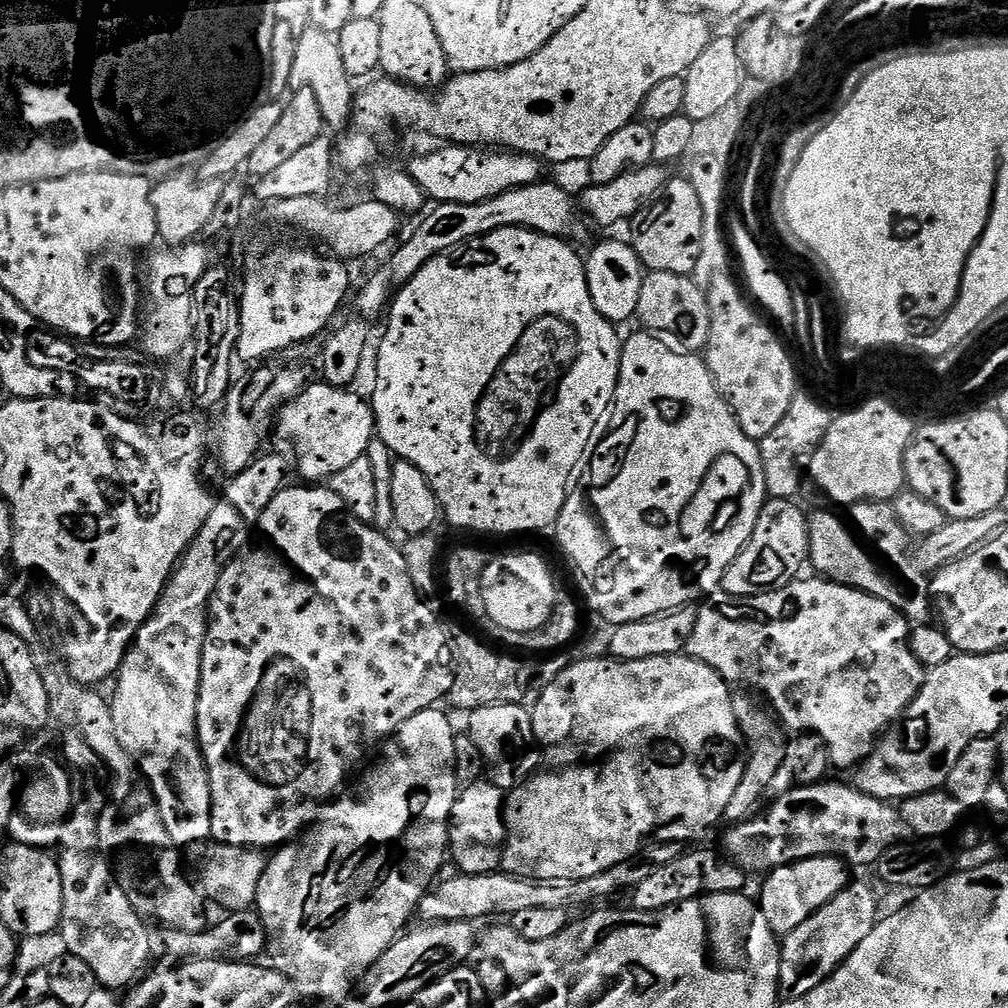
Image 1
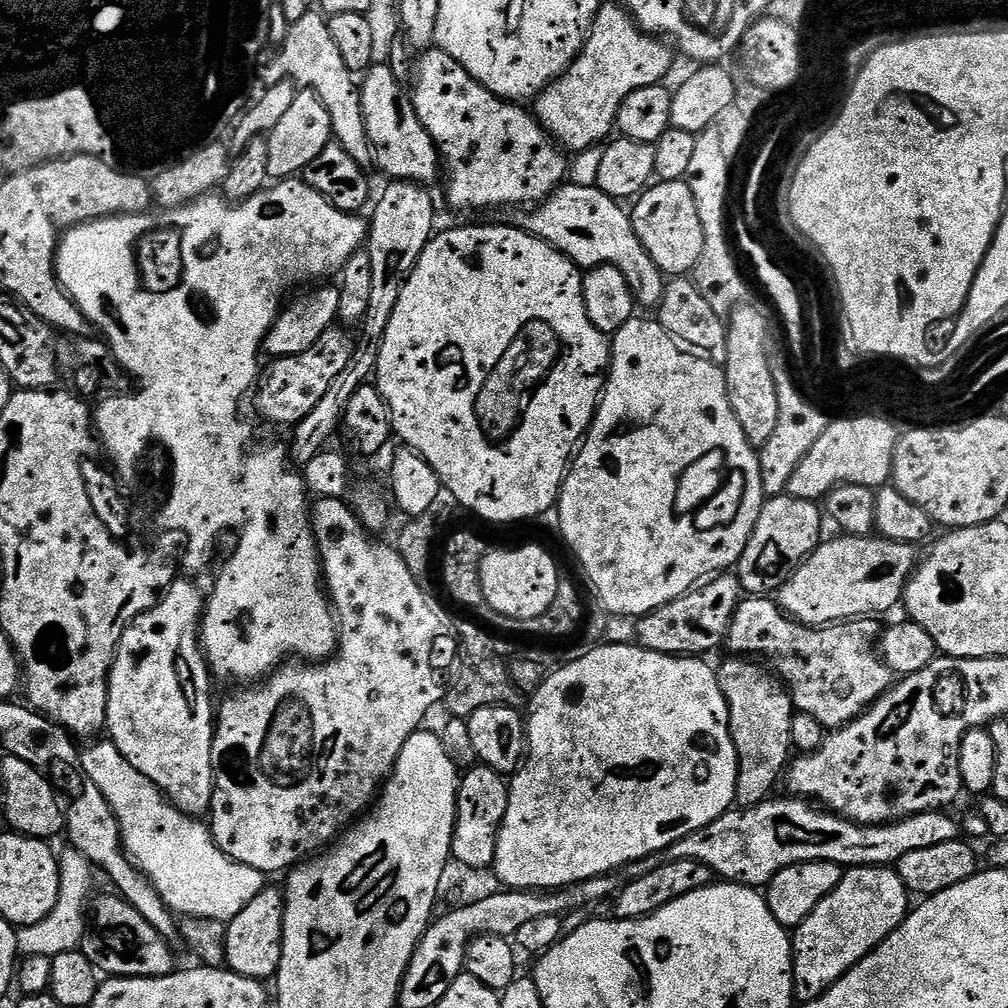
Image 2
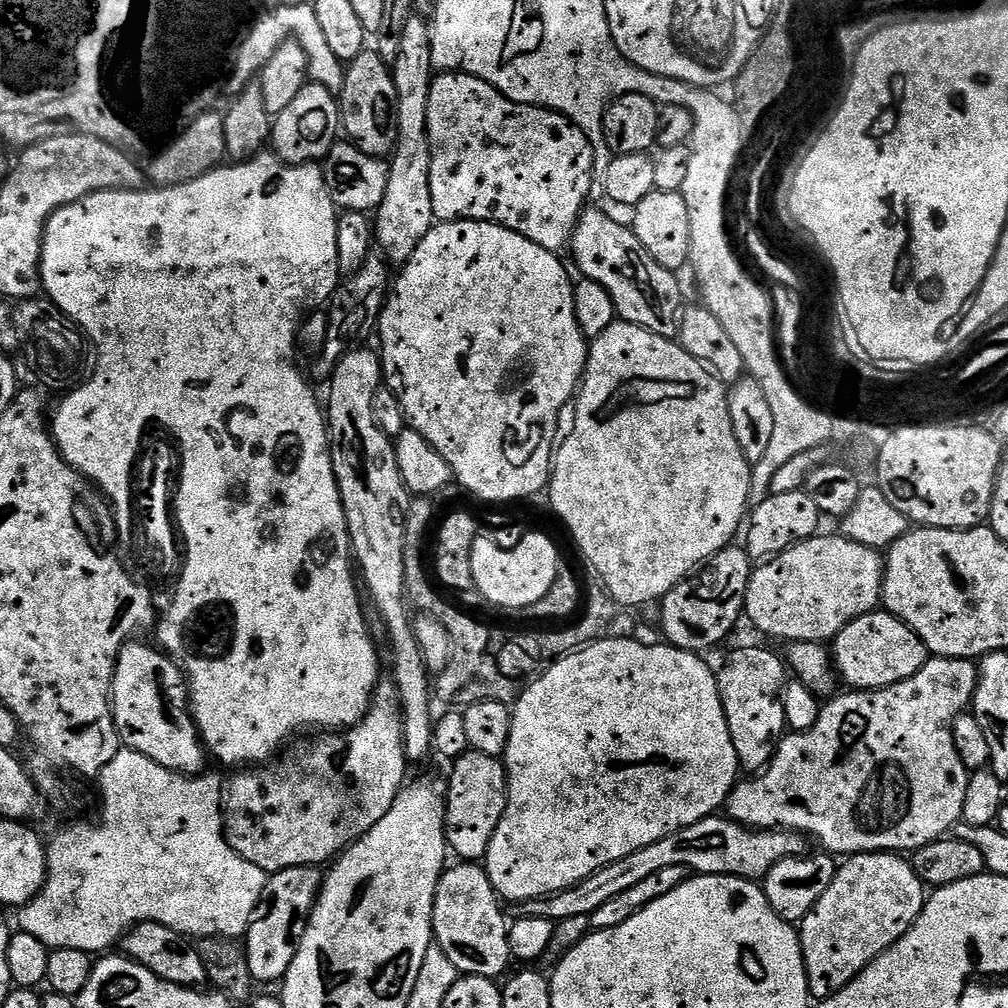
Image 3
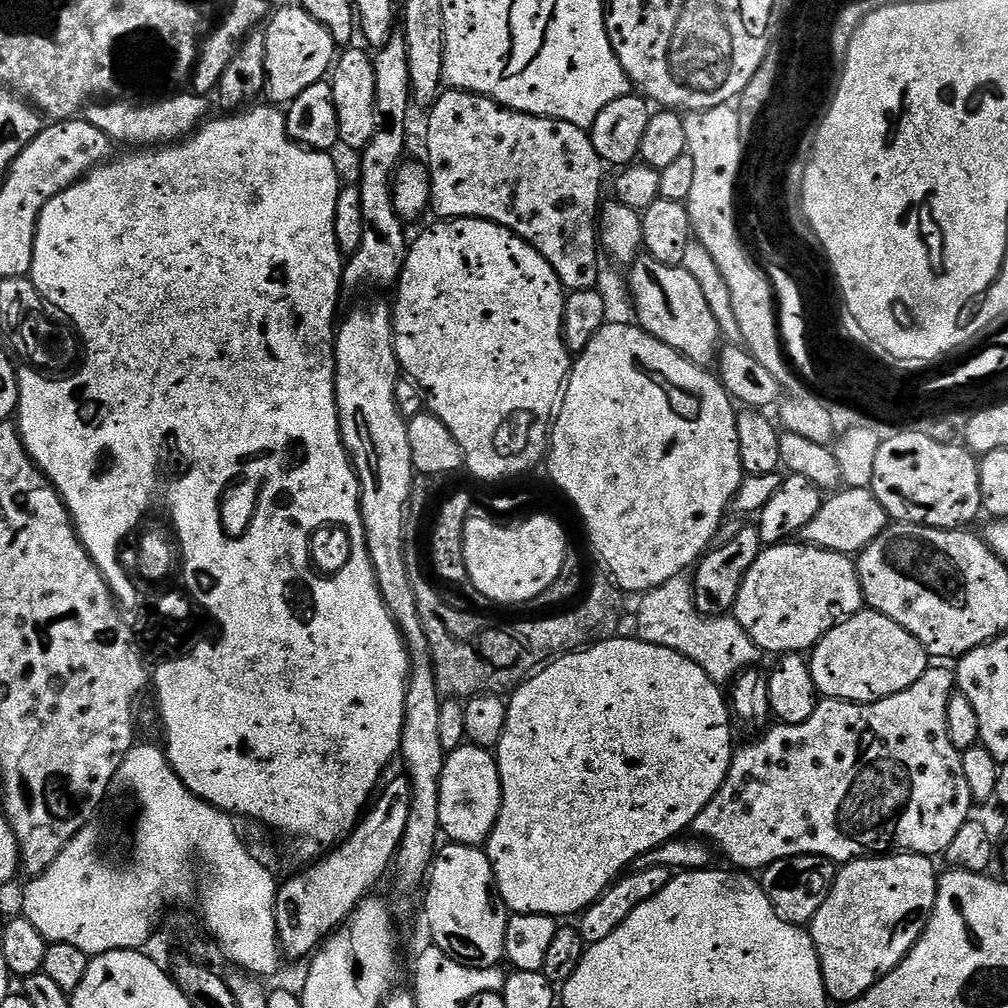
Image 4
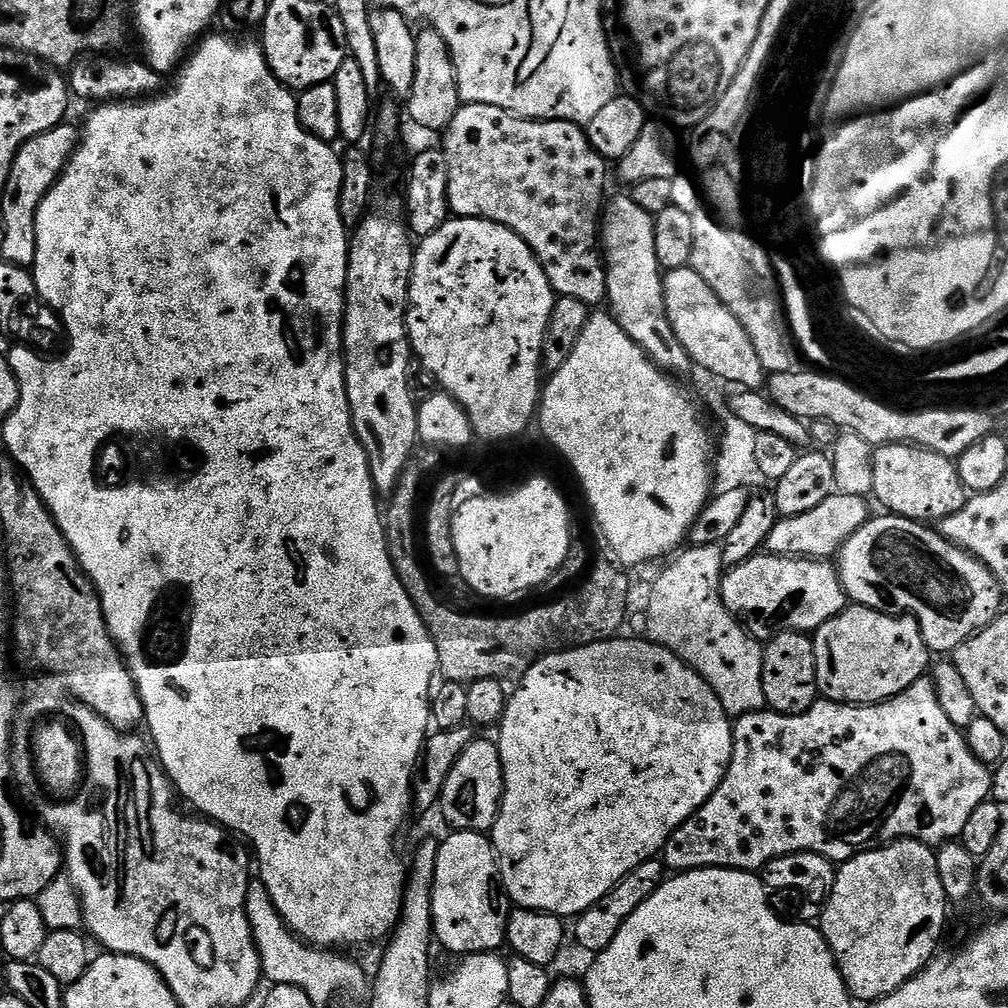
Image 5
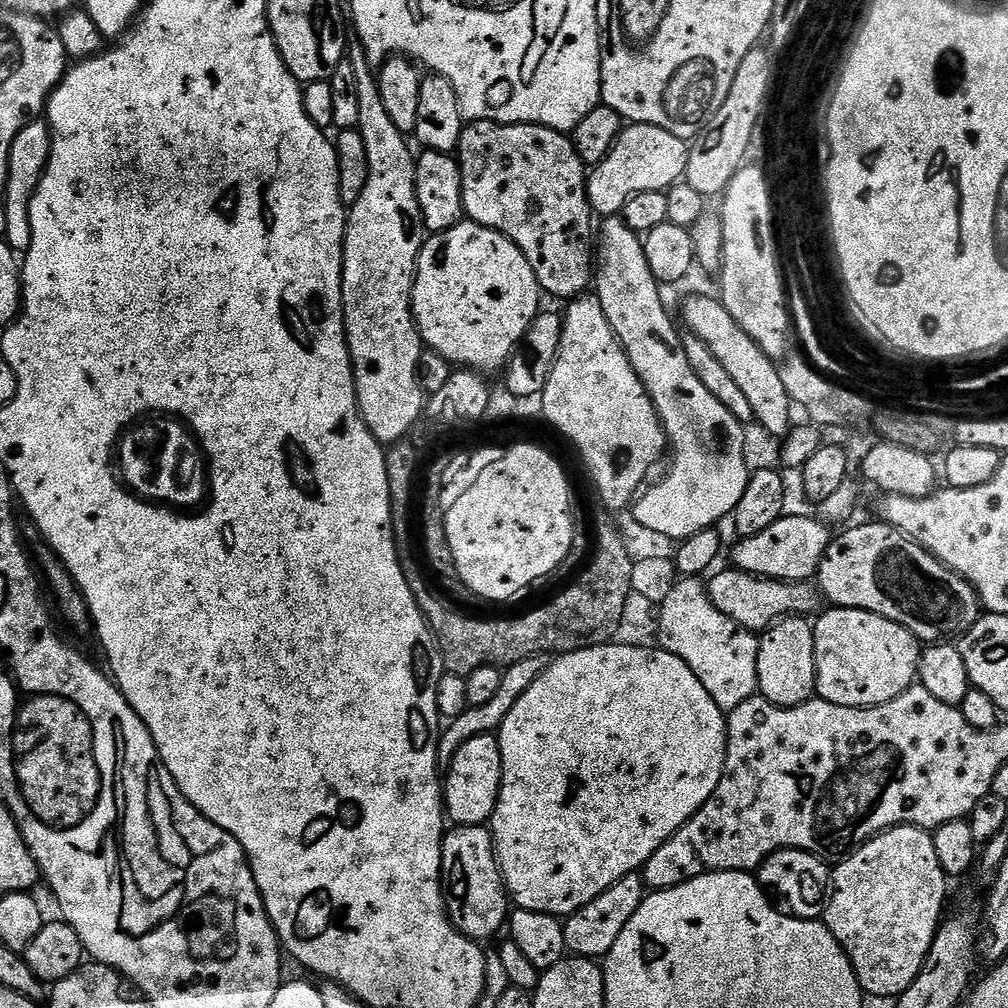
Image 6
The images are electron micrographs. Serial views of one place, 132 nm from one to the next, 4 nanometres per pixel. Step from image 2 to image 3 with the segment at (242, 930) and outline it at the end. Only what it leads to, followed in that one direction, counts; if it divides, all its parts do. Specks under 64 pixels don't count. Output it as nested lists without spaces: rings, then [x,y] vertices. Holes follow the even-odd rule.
[[[316,866],[287,868],[269,875],[260,905],[257,906],[256,915],[246,933],[250,974],[257,985],[268,984],[271,980],[283,981],[286,970],[290,970],[290,962],[294,962],[296,953],[298,933],[320,897],[321,883],[322,872]]]

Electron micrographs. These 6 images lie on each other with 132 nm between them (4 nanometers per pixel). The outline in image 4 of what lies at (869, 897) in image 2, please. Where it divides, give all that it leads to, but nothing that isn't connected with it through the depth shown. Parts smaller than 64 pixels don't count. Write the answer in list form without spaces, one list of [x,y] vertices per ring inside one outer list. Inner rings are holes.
[[[902,852],[850,860],[837,871],[834,886],[810,925],[810,935],[816,947],[829,1001],[836,1003],[837,1000],[840,1006],[847,1006],[862,998],[862,994],[886,978],[890,970],[897,968],[916,945],[936,905],[938,871],[932,864],[935,863],[929,857]]]

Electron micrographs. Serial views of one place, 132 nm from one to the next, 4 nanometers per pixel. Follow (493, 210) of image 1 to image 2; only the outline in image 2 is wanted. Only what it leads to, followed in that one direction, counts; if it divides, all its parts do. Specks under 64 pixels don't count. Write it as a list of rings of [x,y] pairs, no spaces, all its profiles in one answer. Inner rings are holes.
[[[561,184],[547,196],[543,204],[513,211],[511,227],[520,228],[544,240],[550,247],[557,248],[563,256],[574,261],[581,270],[597,268],[603,264],[622,270],[622,274],[626,274],[626,282],[630,282],[630,290],[637,305],[644,307],[645,304],[655,309],[664,293],[664,273],[652,261],[650,254],[646,254],[625,205],[610,198],[600,188],[588,184]]]

